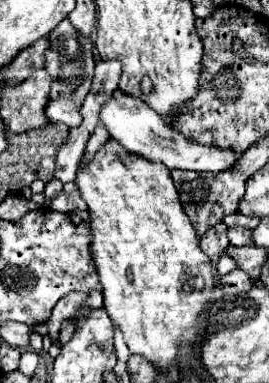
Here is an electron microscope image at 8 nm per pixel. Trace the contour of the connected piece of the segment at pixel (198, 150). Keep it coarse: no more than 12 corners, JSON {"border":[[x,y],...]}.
{"border":[[135,96],[99,112],[125,150],[169,170],[221,172],[231,150],[175,132]]}

